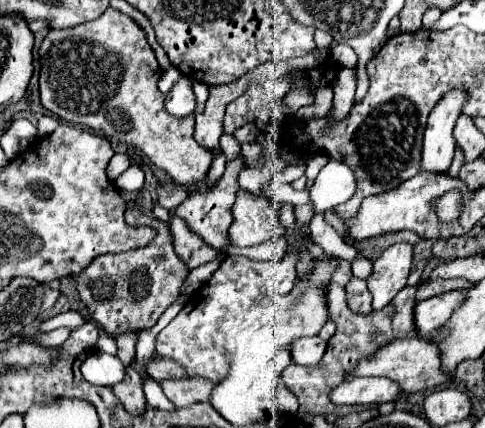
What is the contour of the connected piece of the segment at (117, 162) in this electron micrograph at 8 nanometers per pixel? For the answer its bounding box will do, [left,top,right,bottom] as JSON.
[106,153,128,179]

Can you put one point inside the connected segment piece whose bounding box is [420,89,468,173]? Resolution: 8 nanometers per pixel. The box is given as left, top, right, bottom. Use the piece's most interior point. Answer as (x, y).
(439, 143)

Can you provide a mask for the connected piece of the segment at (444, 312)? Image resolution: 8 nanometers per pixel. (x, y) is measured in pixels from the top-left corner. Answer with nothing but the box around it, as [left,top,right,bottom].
[414,289,468,335]

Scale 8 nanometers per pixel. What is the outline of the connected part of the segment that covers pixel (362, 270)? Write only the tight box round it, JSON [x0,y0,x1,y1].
[352,253,372,279]

